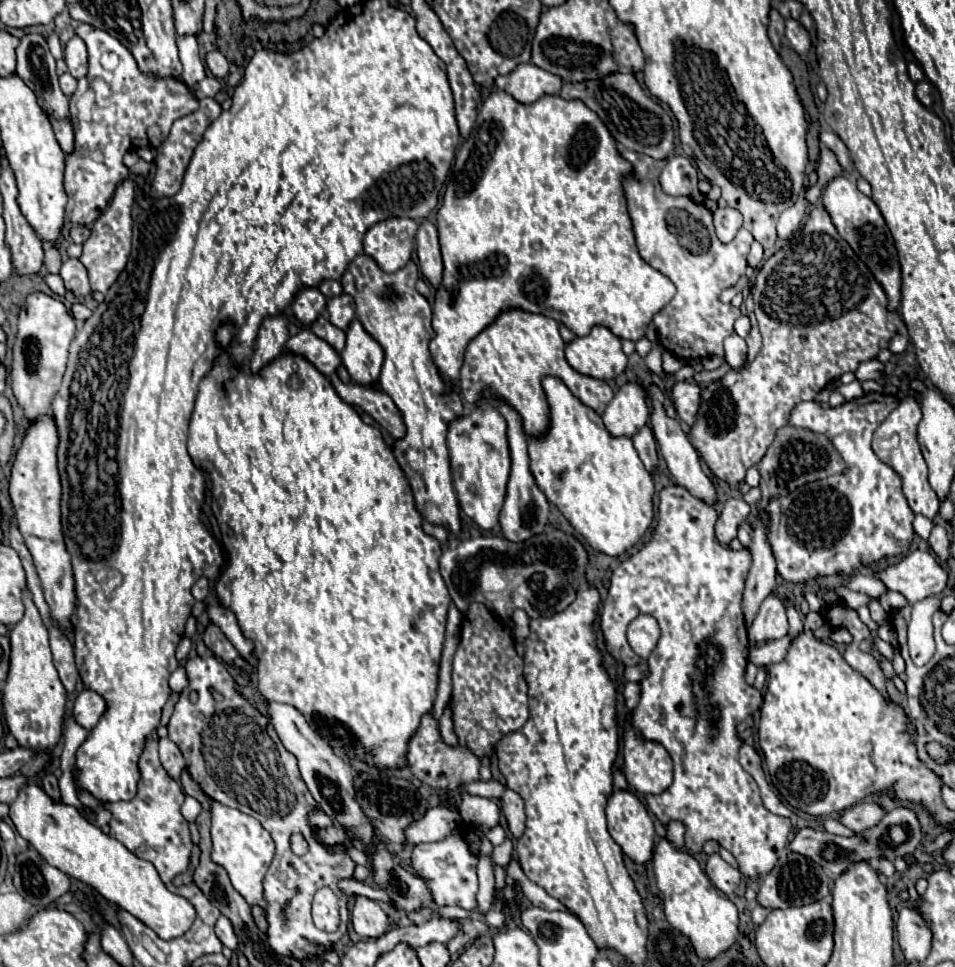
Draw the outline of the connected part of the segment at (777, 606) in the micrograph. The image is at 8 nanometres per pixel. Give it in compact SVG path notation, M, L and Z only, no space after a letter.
M771 594L763 600L755 620L749 626L749 642L761 644L767 640L779 640L785 638L787 632L789 632L789 624L787 624L785 608L781 600L775 594Z

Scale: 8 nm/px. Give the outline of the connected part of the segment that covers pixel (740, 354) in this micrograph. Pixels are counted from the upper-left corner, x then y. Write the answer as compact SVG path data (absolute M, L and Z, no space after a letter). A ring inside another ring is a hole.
M731 334L725 340L725 362L733 368L739 370L745 364L747 358L747 344L743 338L739 338L737 334Z

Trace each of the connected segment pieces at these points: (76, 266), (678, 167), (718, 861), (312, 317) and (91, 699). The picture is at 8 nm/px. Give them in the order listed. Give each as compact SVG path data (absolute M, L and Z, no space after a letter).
M69 258L67 262L63 262L59 274L65 282L65 288L69 292L73 292L75 296L87 296L91 292L89 278L87 278L87 268L77 258Z
M671 156L659 176L659 184L665 194L687 196L695 202L701 198L697 190L697 170L687 156Z
M719 854L709 856L707 864L705 864L705 872L709 876L709 880L723 892L723 894L731 894L733 890L737 890L739 882L741 882L741 874L739 870L731 868Z
M307 288L295 296L291 308L299 322L303 322L305 326L311 326L325 312L327 298L317 288Z
M93 690L79 692L79 696L73 702L73 718L85 730L91 730L103 712L105 712L105 700Z

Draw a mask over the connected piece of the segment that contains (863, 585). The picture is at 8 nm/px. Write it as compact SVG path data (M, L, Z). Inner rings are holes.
M853 574L847 578L847 588L855 590L855 592L863 592L869 596L881 596L887 592L887 588L883 586L883 582L875 580L869 574Z

